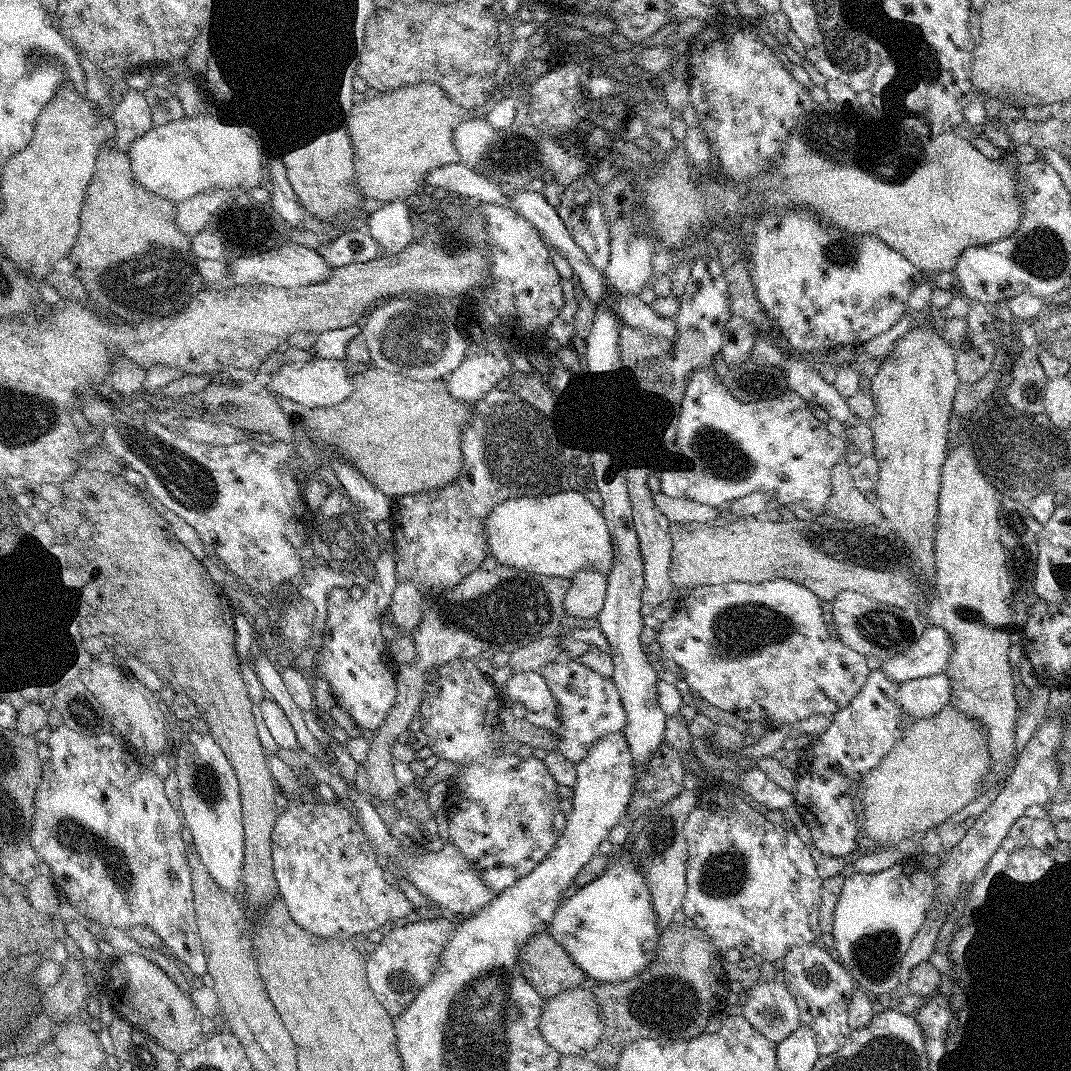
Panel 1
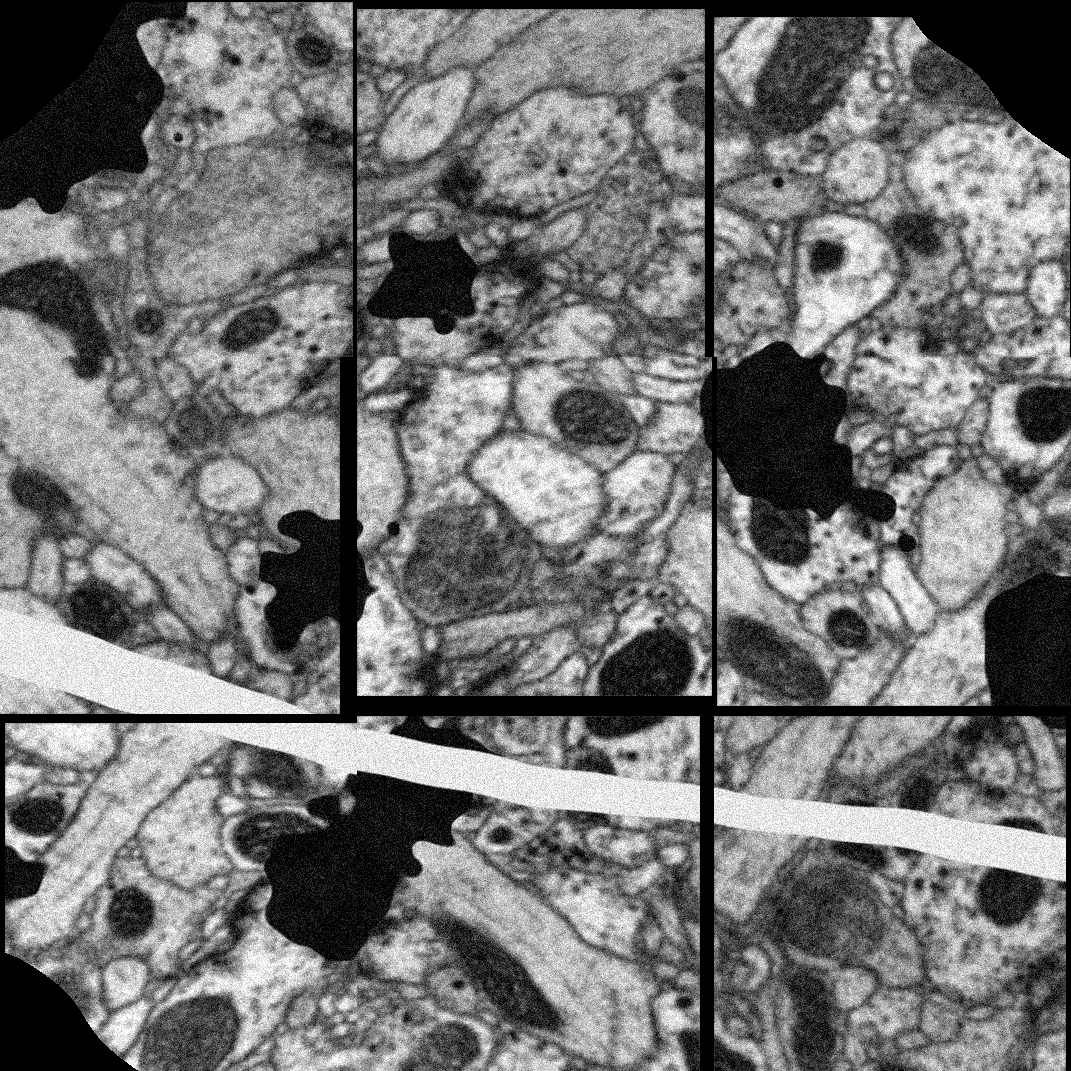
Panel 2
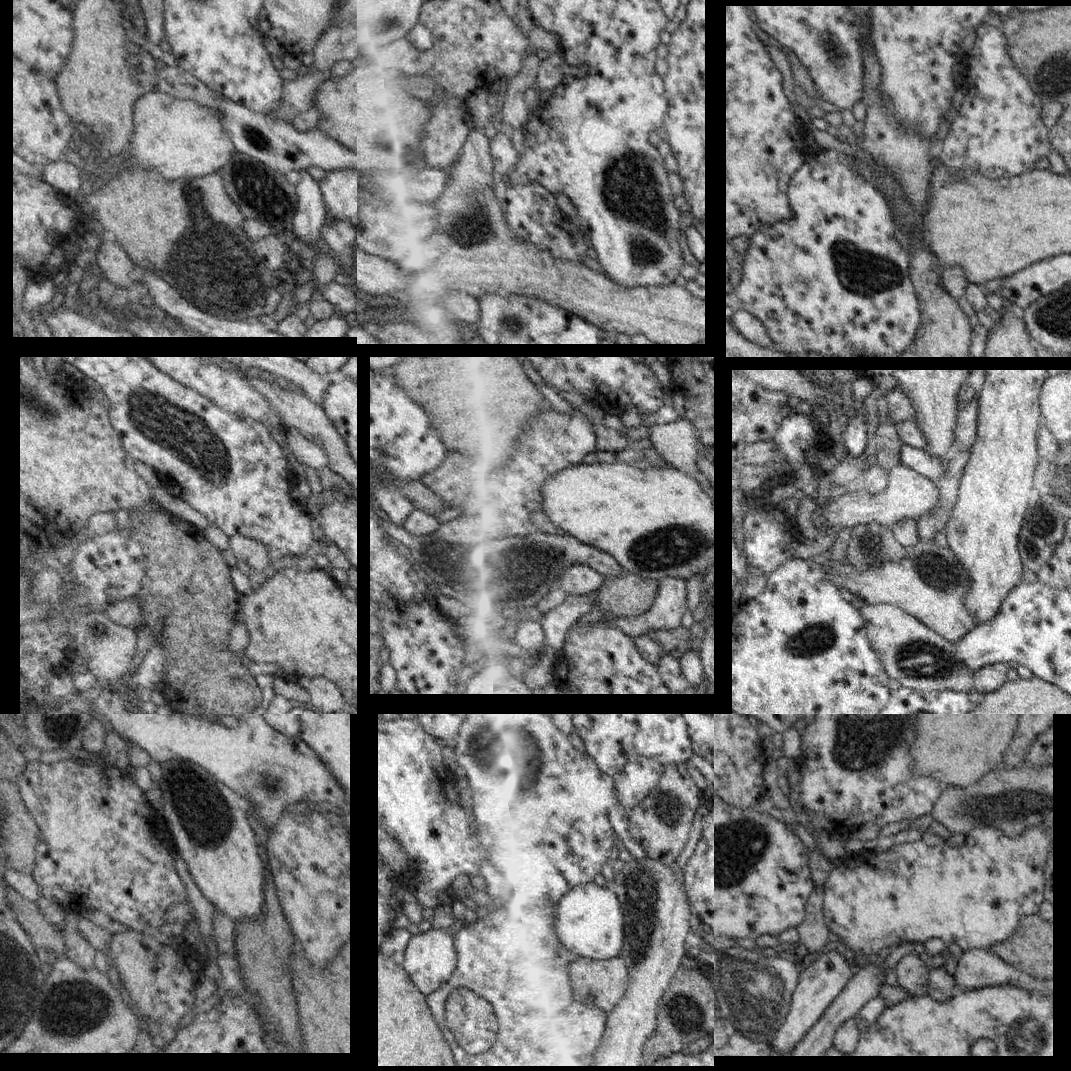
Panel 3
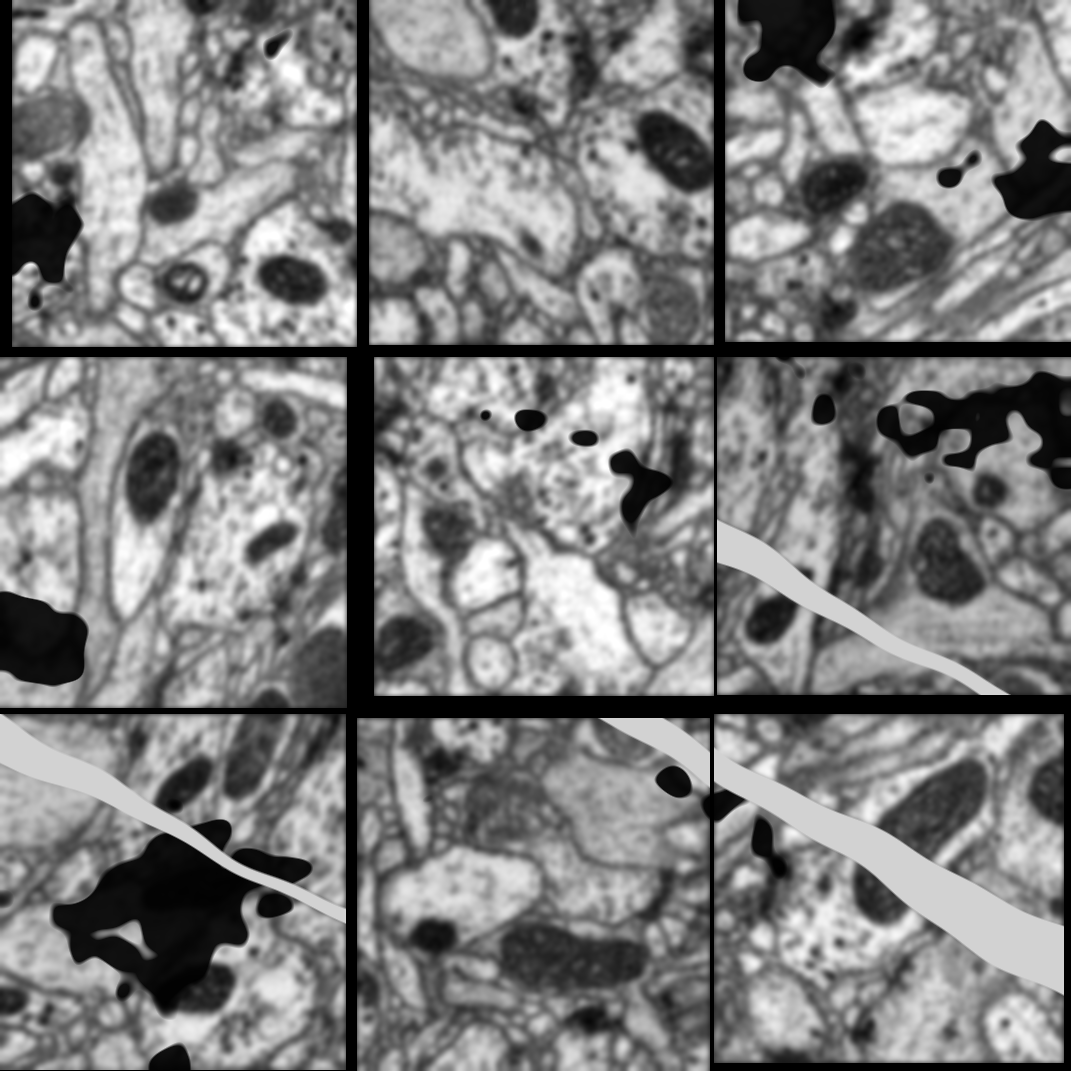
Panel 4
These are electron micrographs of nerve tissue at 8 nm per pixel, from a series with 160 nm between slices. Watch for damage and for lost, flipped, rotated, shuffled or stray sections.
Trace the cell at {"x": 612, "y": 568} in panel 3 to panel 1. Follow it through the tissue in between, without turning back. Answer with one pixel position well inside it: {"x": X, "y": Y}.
{"x": 505, "y": 609}

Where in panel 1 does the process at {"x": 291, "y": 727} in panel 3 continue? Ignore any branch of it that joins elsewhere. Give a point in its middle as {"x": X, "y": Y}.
{"x": 277, "y": 724}

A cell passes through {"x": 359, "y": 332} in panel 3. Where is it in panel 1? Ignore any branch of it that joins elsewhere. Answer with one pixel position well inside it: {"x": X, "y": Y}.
{"x": 318, "y": 384}

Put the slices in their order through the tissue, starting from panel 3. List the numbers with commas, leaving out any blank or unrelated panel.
3, 4, 1, 2

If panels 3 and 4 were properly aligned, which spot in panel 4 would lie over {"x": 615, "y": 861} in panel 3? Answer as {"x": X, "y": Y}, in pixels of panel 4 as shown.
{"x": 484, "y": 518}

